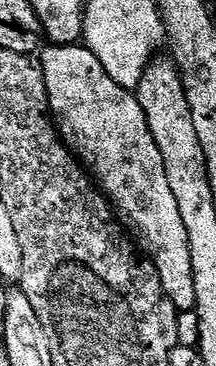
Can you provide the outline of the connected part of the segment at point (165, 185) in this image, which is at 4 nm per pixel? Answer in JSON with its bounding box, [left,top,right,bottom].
[38,43,195,314]

